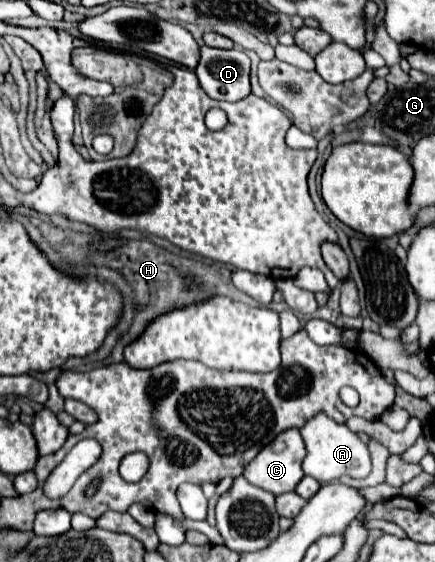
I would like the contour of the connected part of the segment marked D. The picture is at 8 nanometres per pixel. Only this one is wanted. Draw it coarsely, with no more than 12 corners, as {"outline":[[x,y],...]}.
{"outline":[[203,45],[195,73],[211,99],[251,93],[249,57]]}

